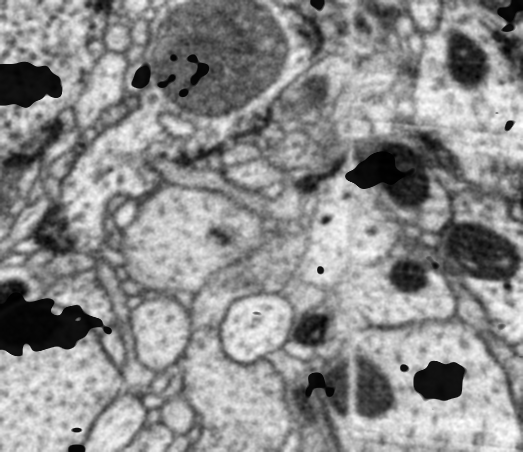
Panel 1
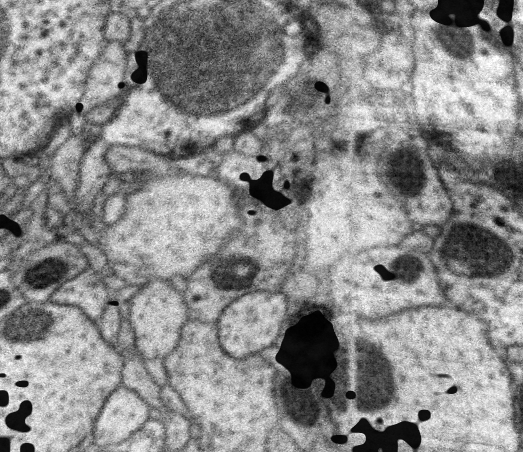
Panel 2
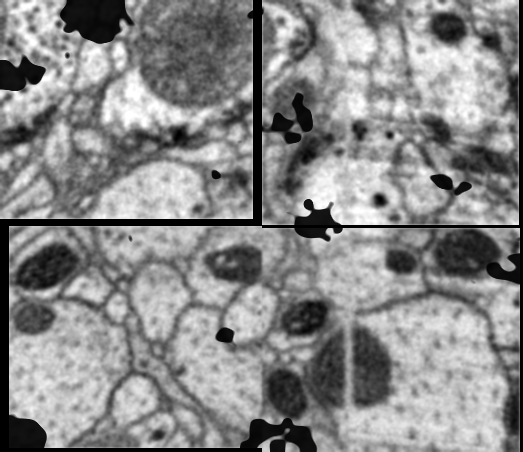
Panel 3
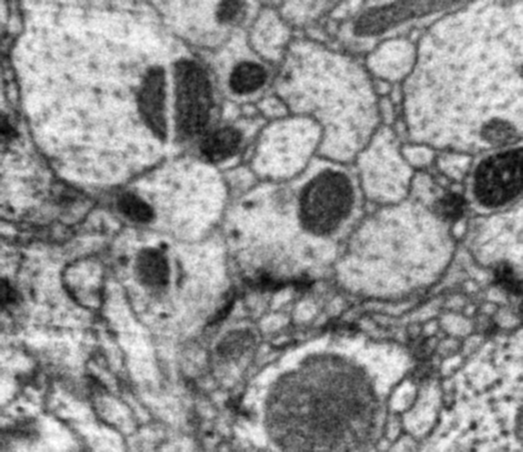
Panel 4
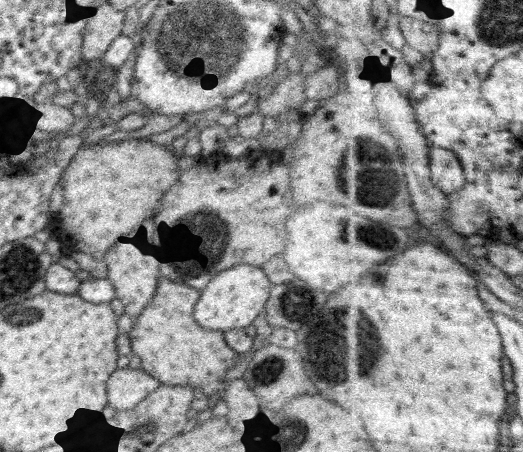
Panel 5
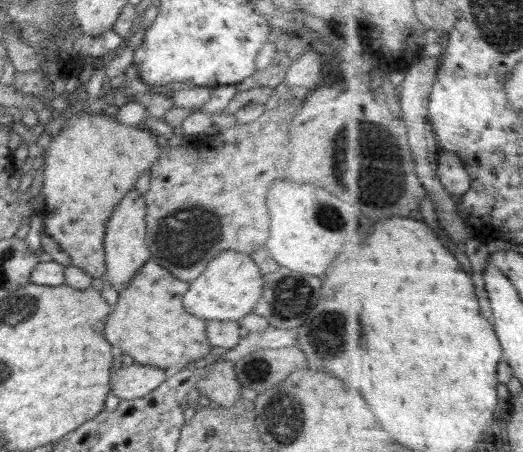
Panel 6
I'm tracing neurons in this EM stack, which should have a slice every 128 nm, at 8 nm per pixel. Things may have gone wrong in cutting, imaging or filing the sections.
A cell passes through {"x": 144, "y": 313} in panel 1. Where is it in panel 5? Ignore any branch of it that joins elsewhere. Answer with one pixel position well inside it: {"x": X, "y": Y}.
{"x": 134, "y": 268}

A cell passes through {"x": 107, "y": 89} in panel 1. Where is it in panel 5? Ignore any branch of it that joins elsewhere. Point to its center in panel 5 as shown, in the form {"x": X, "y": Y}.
{"x": 106, "y": 24}

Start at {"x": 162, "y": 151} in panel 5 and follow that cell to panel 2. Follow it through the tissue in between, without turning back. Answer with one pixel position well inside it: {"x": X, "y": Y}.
{"x": 171, "y": 225}

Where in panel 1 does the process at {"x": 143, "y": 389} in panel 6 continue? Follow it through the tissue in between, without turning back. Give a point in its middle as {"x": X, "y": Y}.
{"x": 112, "y": 431}

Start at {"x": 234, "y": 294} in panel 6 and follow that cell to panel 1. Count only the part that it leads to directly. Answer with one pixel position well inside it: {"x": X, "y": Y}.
{"x": 258, "y": 324}

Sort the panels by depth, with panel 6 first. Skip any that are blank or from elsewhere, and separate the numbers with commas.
6, 5, 4, 3, 2, 1

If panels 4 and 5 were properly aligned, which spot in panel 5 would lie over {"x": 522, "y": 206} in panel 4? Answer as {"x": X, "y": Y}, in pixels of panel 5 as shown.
{"x": 0, "y": 243}

